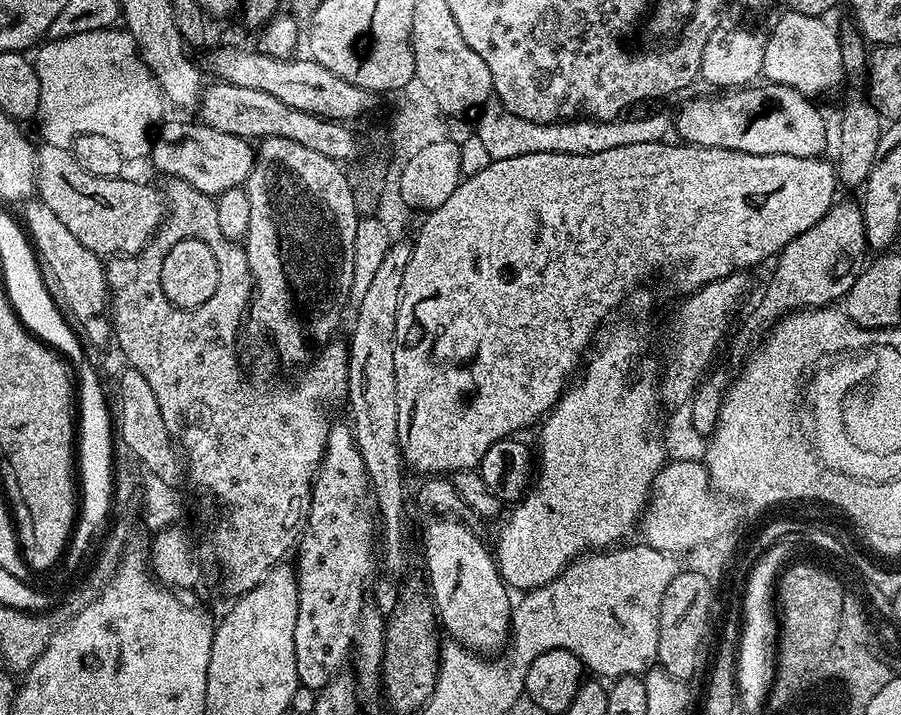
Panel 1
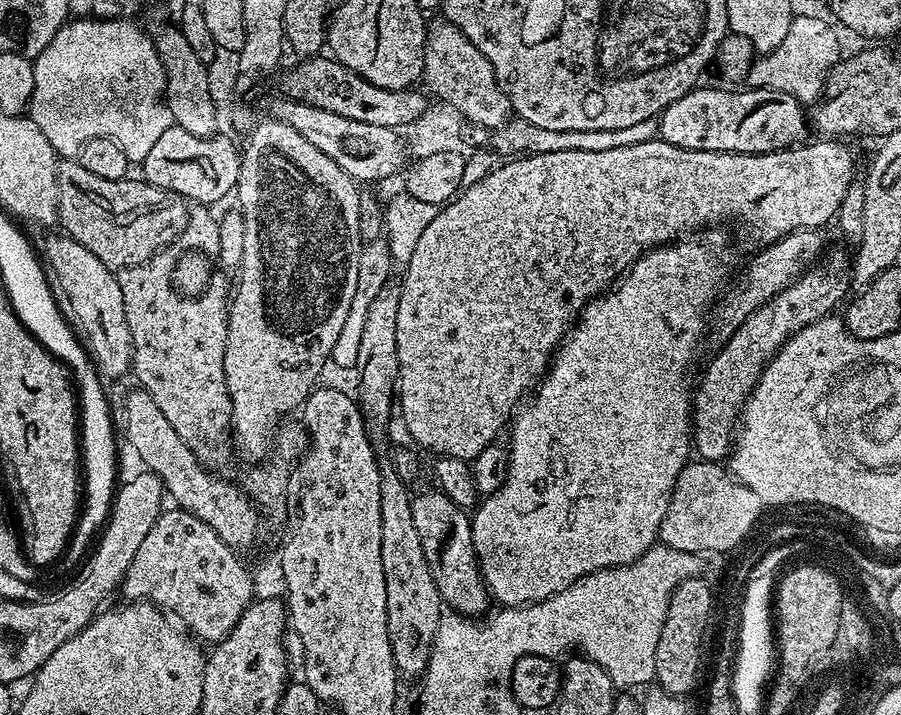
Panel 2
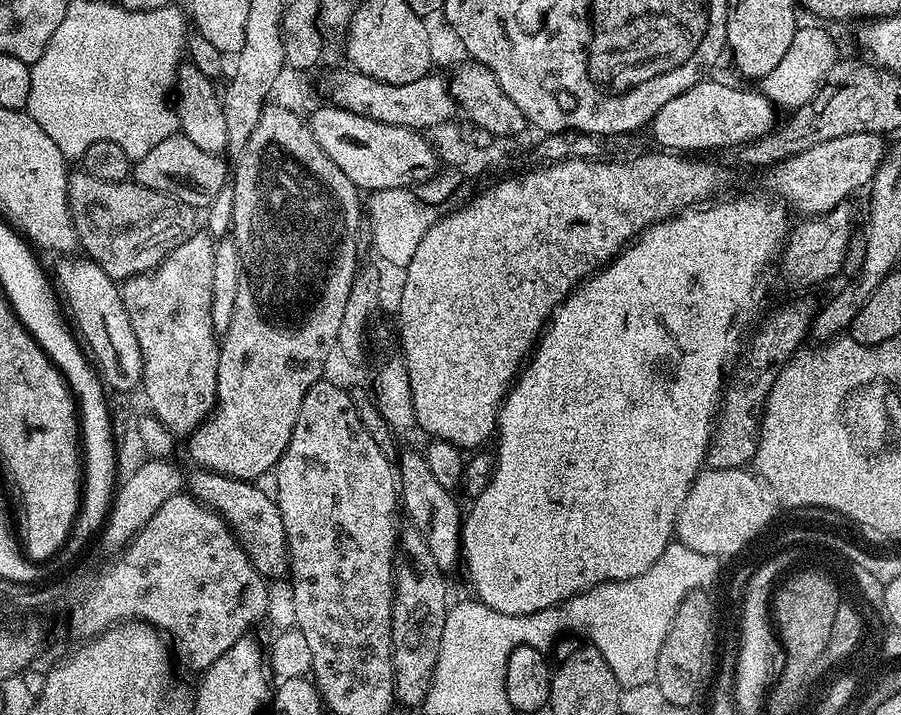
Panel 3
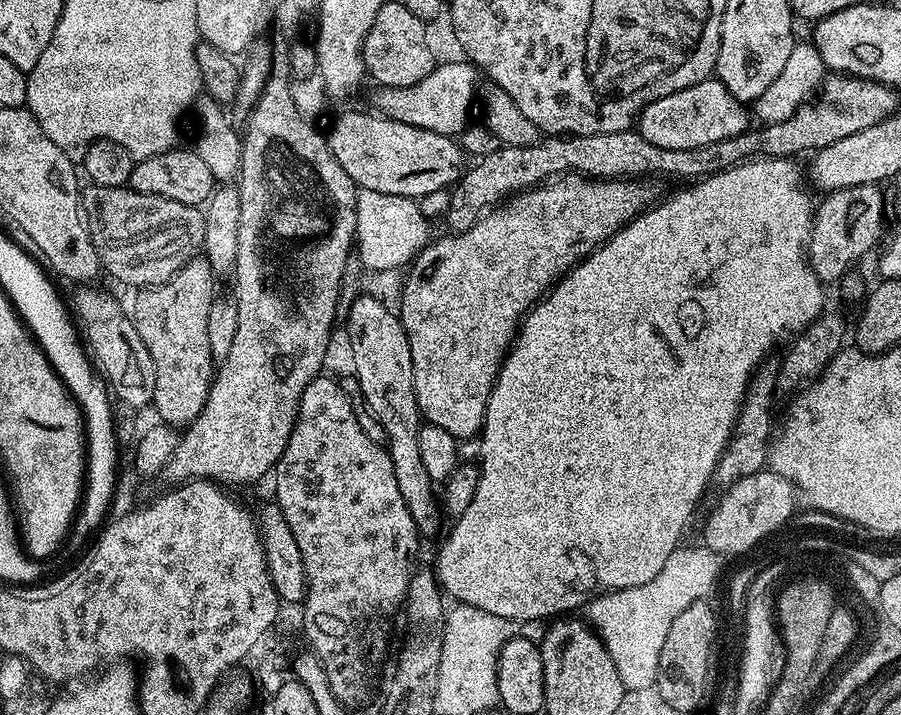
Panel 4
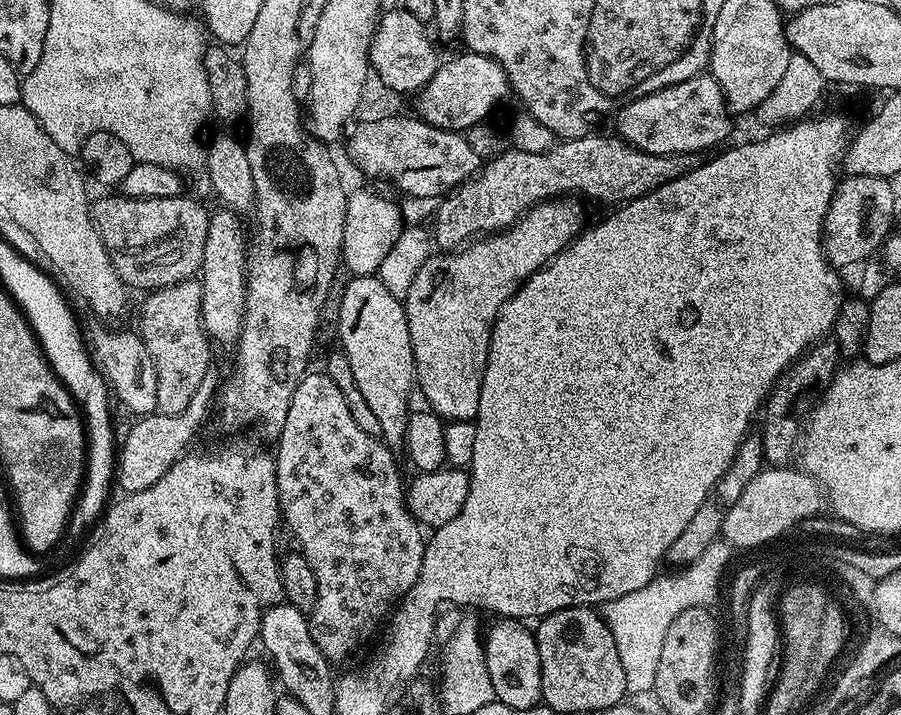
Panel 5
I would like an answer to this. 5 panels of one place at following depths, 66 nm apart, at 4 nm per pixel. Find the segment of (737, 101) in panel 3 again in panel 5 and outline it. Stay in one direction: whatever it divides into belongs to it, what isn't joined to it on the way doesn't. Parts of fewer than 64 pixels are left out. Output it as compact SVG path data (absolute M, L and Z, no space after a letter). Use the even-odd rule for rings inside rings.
M701 74L630 102L619 113L618 135L638 150L646 150L650 154L704 154L707 148L725 143L723 140L728 136L728 116L730 109L724 100L724 91L711 74Z

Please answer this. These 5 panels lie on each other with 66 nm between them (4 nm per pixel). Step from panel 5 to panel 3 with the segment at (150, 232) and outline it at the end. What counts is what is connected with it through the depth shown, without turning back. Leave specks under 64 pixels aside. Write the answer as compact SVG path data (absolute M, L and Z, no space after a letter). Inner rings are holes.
M83 170L73 171L68 177L68 212L76 227L83 255L102 266L102 270L106 270L106 274L110 274L110 278L117 282L157 268L179 244L189 239L188 235L196 228L198 216L197 209L165 192L150 190L131 179L122 180L119 184L102 182Z

